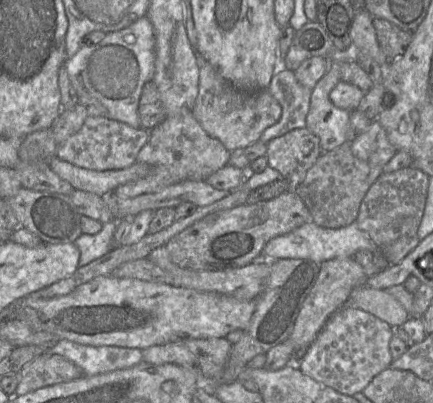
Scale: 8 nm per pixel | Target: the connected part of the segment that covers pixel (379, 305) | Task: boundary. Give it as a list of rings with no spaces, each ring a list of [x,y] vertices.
[[[366,284],[355,287],[345,305],[369,312],[392,328],[399,327],[411,317],[404,306],[386,290],[371,288]]]

